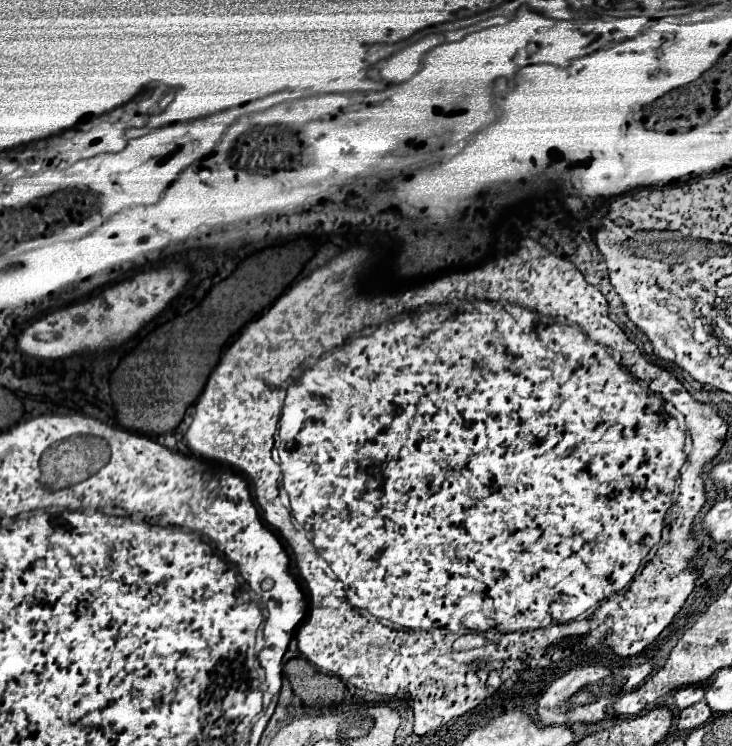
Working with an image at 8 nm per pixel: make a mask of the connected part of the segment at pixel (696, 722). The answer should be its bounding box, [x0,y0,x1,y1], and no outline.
[678,702,712,730]

